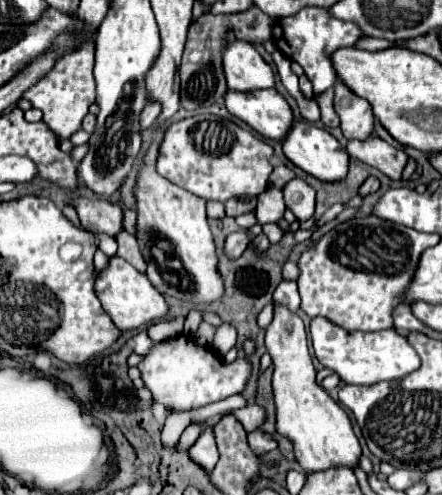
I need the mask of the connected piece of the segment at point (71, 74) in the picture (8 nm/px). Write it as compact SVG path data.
M86 42L82 44L80 50L74 50L72 54L66 54L56 60L56 66L30 90L24 92L22 98L30 100L34 108L40 108L44 112L44 122L60 136L60 140L70 138L72 132L80 130L82 118L88 112L88 106L96 98L96 84L92 76L92 66L94 66L94 44Z

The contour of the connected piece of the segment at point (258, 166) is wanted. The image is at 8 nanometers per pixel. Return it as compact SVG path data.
M202 114L202 120L186 118L168 126L160 142L156 170L166 180L192 194L198 194L206 200L226 202L232 196L250 198L266 190L268 176L272 172L270 156L272 146L262 138L242 130L230 120Z

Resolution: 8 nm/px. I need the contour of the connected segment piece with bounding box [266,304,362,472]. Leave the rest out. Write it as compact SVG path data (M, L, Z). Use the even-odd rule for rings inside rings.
M280 304L274 306L274 320L266 328L266 350L274 364L272 390L276 404L276 432L292 442L296 462L306 472L336 466L346 466L350 470L358 468L362 456L358 438L352 430L348 414L316 382L316 370L308 352L304 322L288 308Z

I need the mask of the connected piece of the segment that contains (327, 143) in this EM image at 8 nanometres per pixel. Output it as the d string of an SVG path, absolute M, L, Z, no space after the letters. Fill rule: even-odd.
M294 122L292 130L288 132L288 136L282 142L282 148L284 148L286 158L292 164L296 164L306 174L310 174L322 182L342 182L348 174L348 166L350 166L348 152L338 144L338 140L330 132L326 132L324 128L316 128L310 122Z

